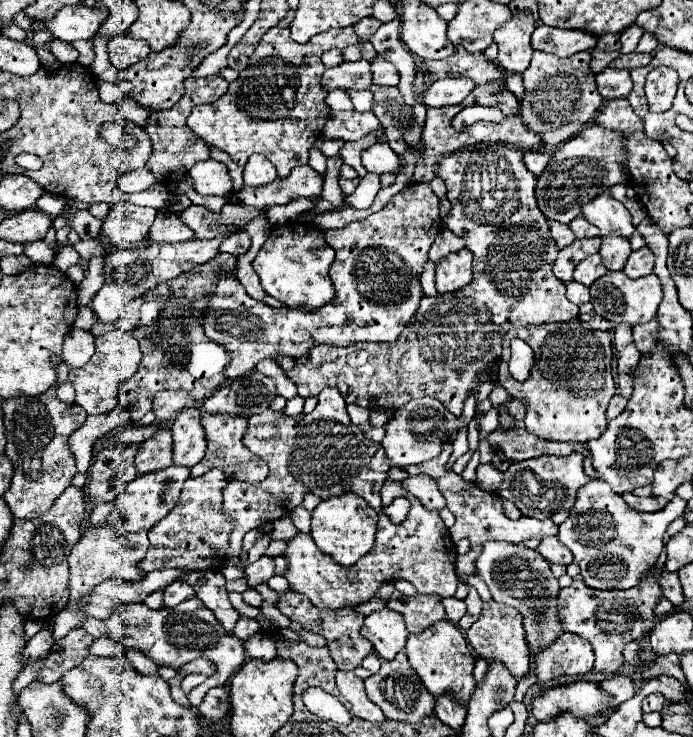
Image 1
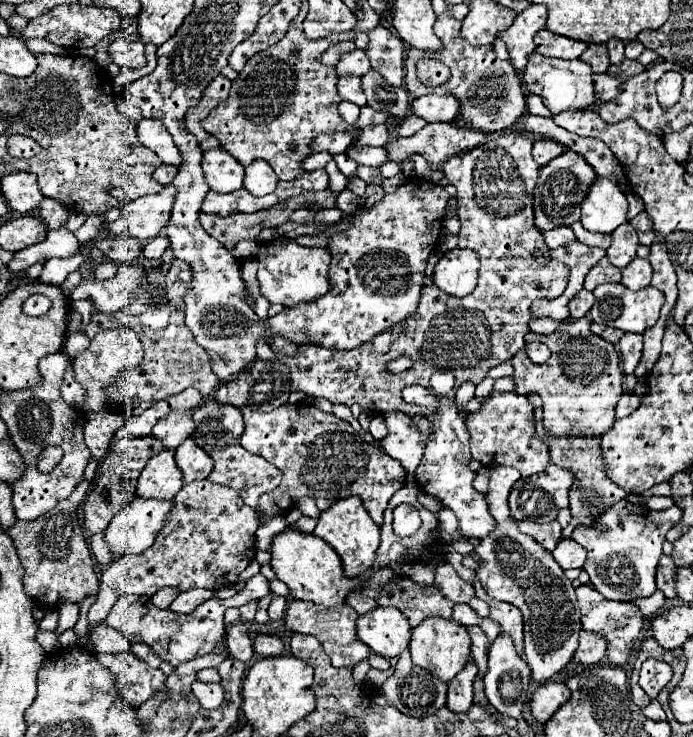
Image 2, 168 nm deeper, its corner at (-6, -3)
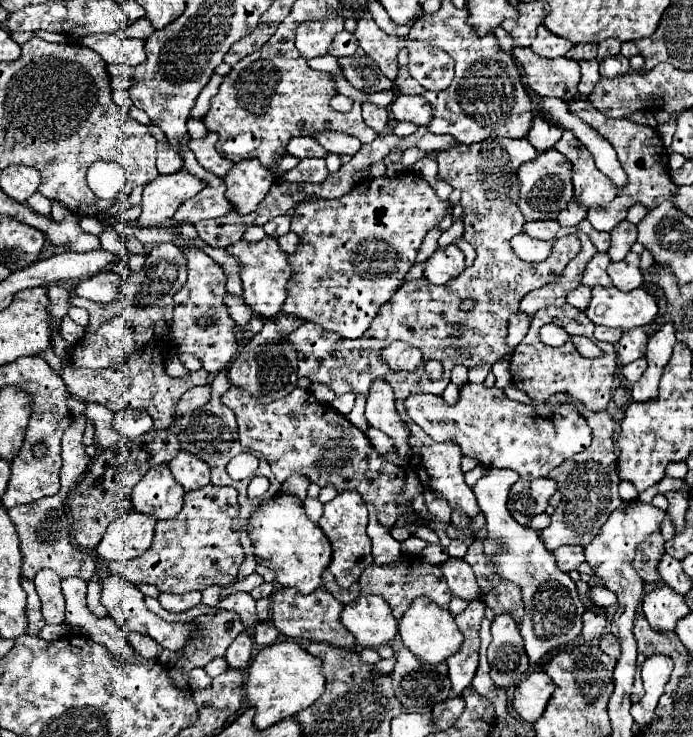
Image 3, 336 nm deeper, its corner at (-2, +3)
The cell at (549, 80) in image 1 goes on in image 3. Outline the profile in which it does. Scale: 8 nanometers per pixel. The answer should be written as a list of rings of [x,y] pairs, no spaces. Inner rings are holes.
[[[513,47],[513,57],[525,71],[525,83],[535,95],[571,101],[579,93],[577,85],[581,81],[581,67],[575,59],[545,59],[533,53],[531,47]]]

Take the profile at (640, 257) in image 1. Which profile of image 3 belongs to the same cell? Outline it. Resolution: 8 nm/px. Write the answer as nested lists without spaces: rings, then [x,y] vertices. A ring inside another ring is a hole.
[[[629,253],[623,261],[619,263],[611,263],[607,269],[613,285],[621,291],[631,291],[643,285],[643,273],[639,269],[639,255],[637,253]]]

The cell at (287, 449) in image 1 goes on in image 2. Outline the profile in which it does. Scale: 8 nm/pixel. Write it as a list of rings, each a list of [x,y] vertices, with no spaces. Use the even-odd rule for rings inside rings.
[[[285,403],[275,411],[243,411],[245,431],[241,435],[241,445],[269,463],[273,463],[281,473],[281,485],[259,497],[261,521],[267,523],[275,515],[285,515],[301,497],[325,497],[331,501],[339,501],[349,495],[361,497],[365,509],[373,517],[373,521],[383,525],[383,511],[387,509],[389,499],[397,493],[407,473],[395,459],[387,457],[381,449],[367,445],[365,441],[351,441],[351,437],[359,437],[355,429],[337,419],[331,413],[323,413],[311,403]]]

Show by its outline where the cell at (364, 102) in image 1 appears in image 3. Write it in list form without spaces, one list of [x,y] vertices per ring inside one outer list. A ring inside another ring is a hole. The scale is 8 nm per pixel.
[[[333,55],[313,57],[313,59],[309,59],[309,67],[317,69],[317,71],[327,71],[331,75],[343,75],[343,69],[339,65],[339,57],[333,57]]]

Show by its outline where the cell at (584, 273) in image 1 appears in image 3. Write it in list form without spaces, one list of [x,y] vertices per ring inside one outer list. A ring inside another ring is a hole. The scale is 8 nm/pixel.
[[[597,253],[589,261],[589,265],[587,265],[585,273],[583,273],[583,285],[589,285],[589,287],[595,287],[595,285],[611,287],[613,283],[611,283],[611,279],[607,275],[607,265],[609,263],[611,263],[611,259],[609,259],[607,253]]]

